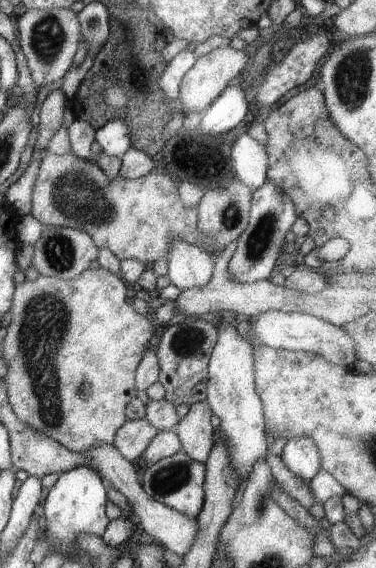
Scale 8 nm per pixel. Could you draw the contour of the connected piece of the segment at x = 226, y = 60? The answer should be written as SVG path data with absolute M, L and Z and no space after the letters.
M230 47L212 49L209 53L198 57L196 62L182 77L179 85L178 99L182 101L182 107L186 113L203 113L212 101L224 91L224 89L237 79L242 69L248 61L248 56L244 53L243 49L234 50Z

